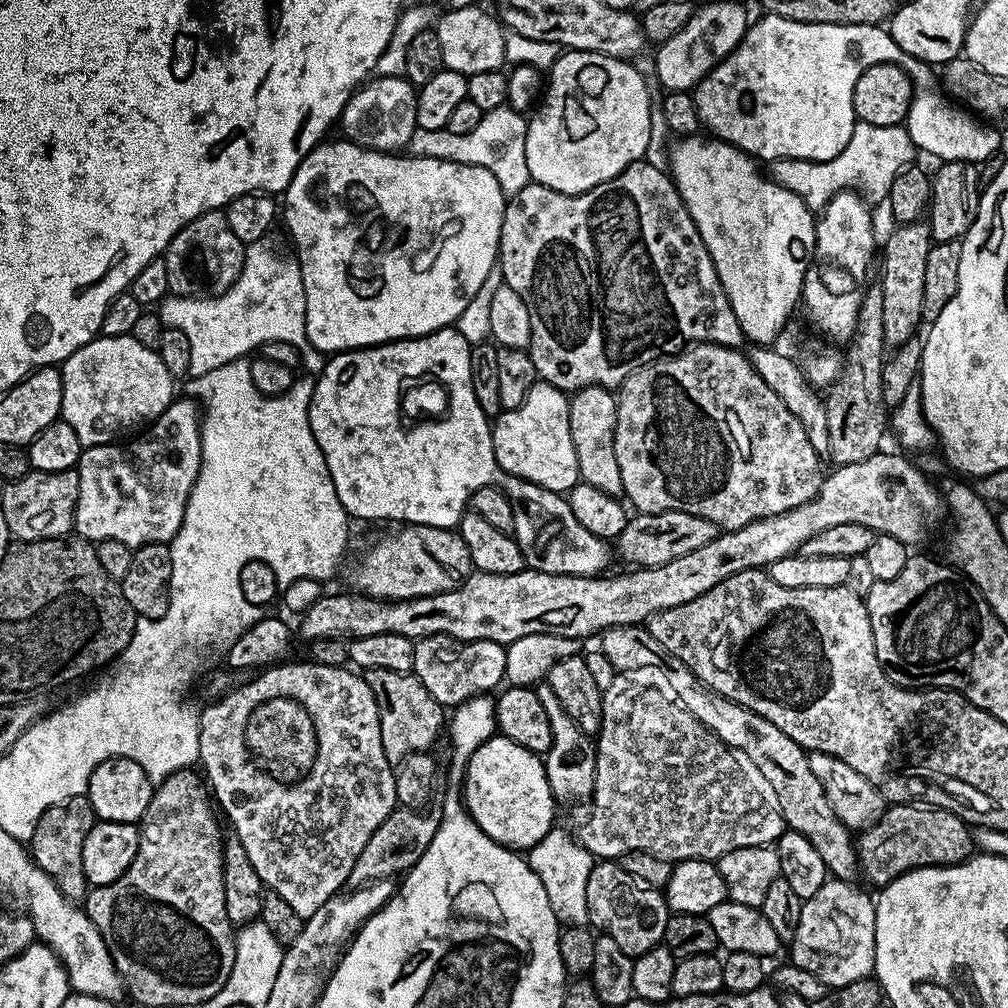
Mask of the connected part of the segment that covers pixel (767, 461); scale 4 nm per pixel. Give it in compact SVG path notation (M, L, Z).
M693 343L685 352L677 356L665 354L658 360L651 360L649 364L638 366L629 374L618 389L616 396L616 429L614 430L614 454L618 458L618 470L622 474L623 495L628 496L627 503L637 513L669 512L678 510L686 514L698 514L710 522L714 522L717 529L731 530L741 528L755 520L770 518L782 514L786 510L800 508L816 497L820 489L822 471L820 472L821 453L810 446L810 438L806 438L806 430L802 430L802 422L790 414L790 409L754 370L743 351L735 348L723 348L721 344Z

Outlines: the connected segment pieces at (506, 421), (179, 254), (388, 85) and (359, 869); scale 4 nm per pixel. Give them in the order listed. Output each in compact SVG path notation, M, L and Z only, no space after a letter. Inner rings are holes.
M538 382L526 394L522 406L501 411L491 425L492 445L496 455L496 467L501 473L509 472L520 482L537 484L551 492L567 494L575 484L581 483L578 470L578 454L574 454L574 442L570 438L569 397L552 384Z
M223 211L203 212L201 216L191 220L185 228L180 228L162 253L162 258L166 262L169 293L173 296L221 296L236 281L242 270L245 247L244 241L237 238L234 230L230 230L227 215Z
M376 76L361 84L352 93L351 98L346 102L344 111L340 114L339 127L344 127L343 135L353 144L370 148L373 152L395 153L409 143L417 128L416 94L417 89L404 76Z
M401 806L393 808L382 826L378 826L378 830L370 834L370 842L366 842L362 854L358 854L358 862L354 862L354 870L350 870L348 875L347 887L364 888L367 884L392 880L413 868L422 858L422 854L426 854L426 846L434 842L434 834L440 829L439 815L430 811Z

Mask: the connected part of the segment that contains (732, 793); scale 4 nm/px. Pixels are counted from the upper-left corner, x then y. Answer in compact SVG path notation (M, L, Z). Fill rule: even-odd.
M616 678L612 685L603 691L602 720L600 730L595 737L596 745L596 769L594 770L594 790L590 797L592 813L588 821L580 828L578 835L579 844L593 857L600 860L616 860L625 852L649 852L663 860L679 862L681 860L719 860L722 854L730 854L730 850L742 850L750 846L762 846L763 844L775 845L786 831L783 816L780 813L776 799L769 789L758 769L745 762L733 749L720 741L712 732L692 717L686 709L675 703L663 704L652 692L636 692L631 684L631 679Z

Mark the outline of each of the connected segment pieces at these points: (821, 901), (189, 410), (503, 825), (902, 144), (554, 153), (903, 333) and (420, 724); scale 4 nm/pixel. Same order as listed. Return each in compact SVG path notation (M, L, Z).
M835 878L825 879L823 886L802 906L802 918L798 918L798 930L790 941L791 963L806 970L817 981L828 984L829 989L841 988L850 982L869 979L876 967L876 905L855 883Z
M173 399L172 405L140 434L145 436L81 451L80 463L75 467L78 474L75 535L89 542L126 542L134 550L144 544L168 544L175 538L202 463L202 412L195 399L183 399Z
M499 734L491 736L469 758L464 767L462 799L472 821L495 844L513 850L529 850L542 842L554 827L558 801L550 790L543 759L537 753L510 742Z
M857 123L850 134L850 142L829 160L799 160L782 158L767 165L766 172L786 190L798 194L802 202L813 210L822 210L834 196L845 190L859 190L865 201L883 201L896 175L913 163L914 137L904 126L870 126Z
M561 51L550 69L552 77L547 77L542 103L531 113L526 130L526 164L535 183L576 196L645 159L644 151L652 140L654 100L652 104L643 74L632 64L635 63L601 52Z
M923 219L914 221L912 224L901 224L888 236L888 241L883 241L884 261L880 264L880 277L878 283L882 290L882 330L884 331L885 345L895 346L905 344L907 340L913 339L915 330L922 324L922 294L926 286L926 258L933 246L932 225Z
M370 668L363 673L363 677L370 686L374 702L378 706L382 750L389 764L399 766L408 755L429 751L436 735L445 727L445 705L439 704L434 694L430 694L430 690L426 690L426 686L422 686L420 679L412 672Z

